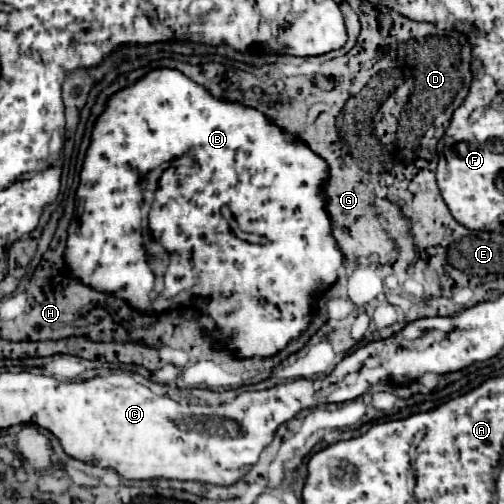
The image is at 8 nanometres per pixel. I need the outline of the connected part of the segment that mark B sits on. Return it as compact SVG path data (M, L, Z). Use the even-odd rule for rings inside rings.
M150 71L132 87L112 95L106 111L96 121L78 187L78 197L86 201L84 213L78 225L74 227L72 223L68 229L64 253L68 271L98 291L108 291L126 299L138 311L156 309L156 303L162 305L166 299L174 299L186 289L196 299L204 299L198 309L216 321L218 347L238 351L242 357L272 357L308 327L312 319L312 293L322 291L322 279L326 291L336 281L338 267L342 265L342 255L330 235L324 193L320 191L326 177L326 161L300 141L286 143L284 133L260 111L214 99L180 71ZM184 155L192 157L194 163L190 167L168 167L160 175L148 215L152 239L160 241L160 245L172 253L170 263L160 271L154 263L148 267L148 259L144 259L144 251L140 251L140 237L144 237L142 207L148 189L148 179L144 175L158 169L160 161L174 161ZM224 207L230 209L240 231L254 235L252 241L242 241L232 233L222 215ZM158 277L164 277L164 289L162 283L156 289ZM232 329L236 335L230 333Z

